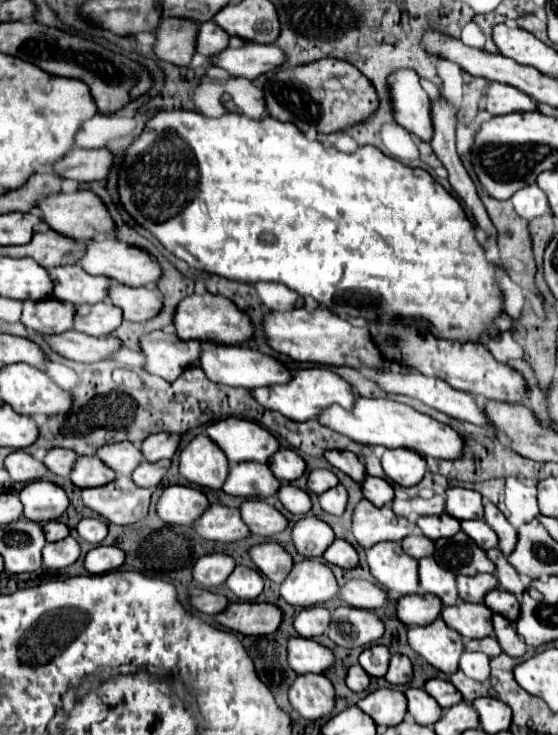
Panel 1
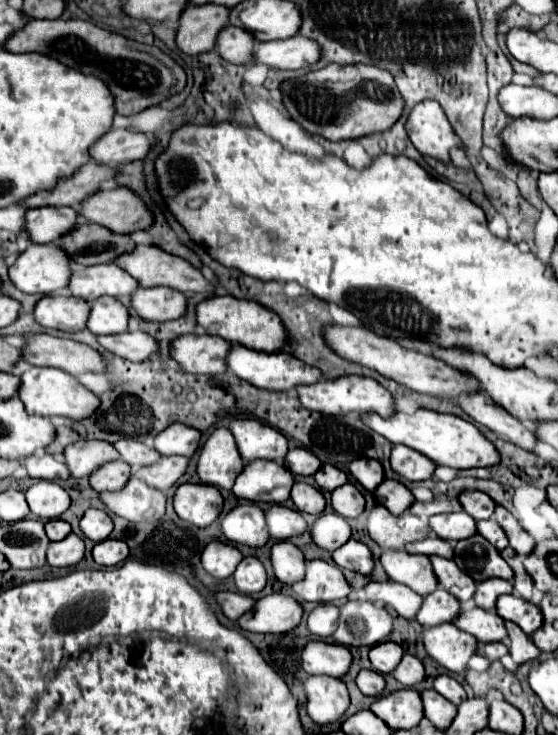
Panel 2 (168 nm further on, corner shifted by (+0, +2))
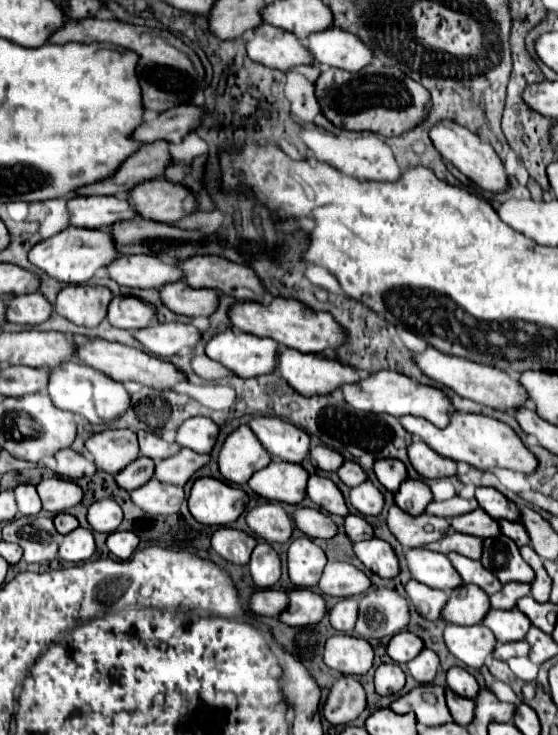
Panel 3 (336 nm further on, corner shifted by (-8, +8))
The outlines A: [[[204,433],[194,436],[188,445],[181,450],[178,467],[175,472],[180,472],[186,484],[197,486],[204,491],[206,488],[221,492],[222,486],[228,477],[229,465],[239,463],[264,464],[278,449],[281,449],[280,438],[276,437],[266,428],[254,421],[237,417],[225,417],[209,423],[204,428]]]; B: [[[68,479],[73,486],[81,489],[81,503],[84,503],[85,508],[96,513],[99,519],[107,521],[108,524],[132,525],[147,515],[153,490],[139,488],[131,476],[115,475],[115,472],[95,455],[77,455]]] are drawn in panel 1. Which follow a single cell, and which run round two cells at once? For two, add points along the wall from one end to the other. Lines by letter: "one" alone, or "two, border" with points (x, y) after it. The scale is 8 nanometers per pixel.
A: two, border (204, 435), (223, 453), (229, 464)
B: two, border (115, 475), (102, 485), (88, 486), (81, 489)

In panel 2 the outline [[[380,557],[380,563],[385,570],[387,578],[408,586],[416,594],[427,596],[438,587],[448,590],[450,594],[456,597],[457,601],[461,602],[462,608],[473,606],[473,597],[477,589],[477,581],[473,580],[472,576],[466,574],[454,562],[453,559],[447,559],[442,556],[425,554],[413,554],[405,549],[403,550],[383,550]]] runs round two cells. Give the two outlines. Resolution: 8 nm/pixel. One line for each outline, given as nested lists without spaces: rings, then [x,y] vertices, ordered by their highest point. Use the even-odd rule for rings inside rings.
[[[383,550],[380,563],[387,578],[408,586],[416,594],[427,596],[438,587],[432,561],[425,554],[413,554],[403,550]]]
[[[432,555],[429,558],[432,561],[439,587],[453,594],[457,601],[461,602],[462,608],[473,606],[473,597],[476,593],[478,582],[463,570],[460,570],[460,567],[453,559],[438,555]]]

